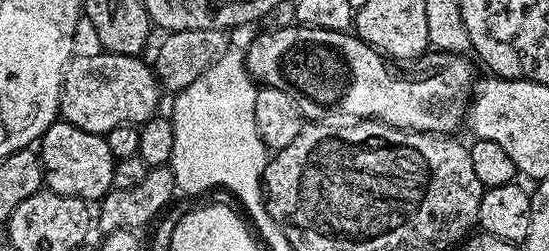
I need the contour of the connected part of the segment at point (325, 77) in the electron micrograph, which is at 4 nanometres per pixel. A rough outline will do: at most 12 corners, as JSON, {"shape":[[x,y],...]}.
{"shape":[[295,24],[245,47],[255,83],[310,124],[455,133],[461,53],[409,78],[357,33]]}

